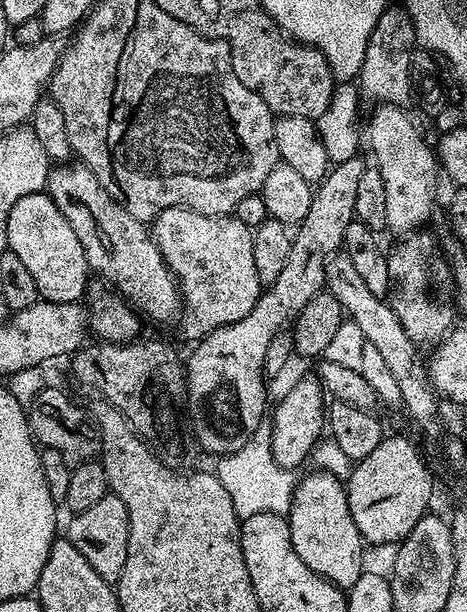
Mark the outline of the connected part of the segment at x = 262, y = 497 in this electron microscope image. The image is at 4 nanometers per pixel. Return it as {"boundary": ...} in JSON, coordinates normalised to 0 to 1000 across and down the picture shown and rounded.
{"boundary":[[[576,704],[546,706],[540,717],[514,729],[514,735],[490,739],[465,757],[463,776],[471,788],[480,788],[480,801],[488,801],[488,814],[497,814],[497,827],[514,846],[559,837],[619,838],[634,796],[634,778],[623,766],[602,765],[591,748],[582,748]]]}

